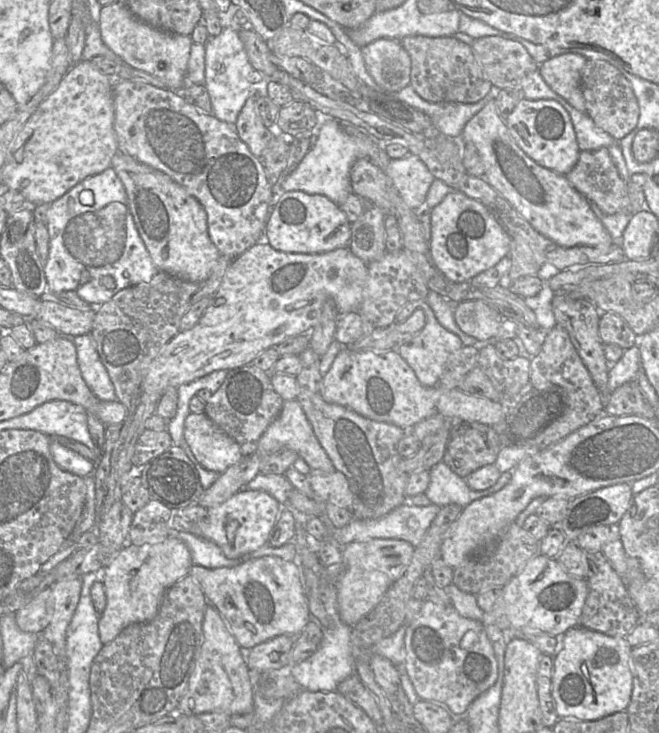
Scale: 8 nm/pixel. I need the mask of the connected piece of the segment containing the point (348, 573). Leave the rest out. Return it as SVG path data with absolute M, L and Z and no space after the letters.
M374 538L343 546L344 573L338 583L337 600L340 618L345 624L353 627L379 603L408 567L414 550L412 544L400 539Z

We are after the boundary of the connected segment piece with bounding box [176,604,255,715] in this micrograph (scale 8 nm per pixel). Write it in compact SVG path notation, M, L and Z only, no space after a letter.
M208 604L202 623L203 641L187 689L180 699L176 713L196 715L202 713L248 714L254 709L255 678L248 669L246 657L234 636L226 627L221 614Z

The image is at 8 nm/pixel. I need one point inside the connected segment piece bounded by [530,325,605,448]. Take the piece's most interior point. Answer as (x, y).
(558, 363)

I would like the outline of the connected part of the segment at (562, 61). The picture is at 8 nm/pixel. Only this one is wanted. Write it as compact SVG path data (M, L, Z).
M565 53L538 66L546 84L571 106L585 113L585 101L581 90L581 70L587 59L576 53Z

